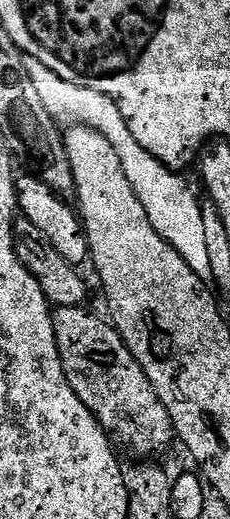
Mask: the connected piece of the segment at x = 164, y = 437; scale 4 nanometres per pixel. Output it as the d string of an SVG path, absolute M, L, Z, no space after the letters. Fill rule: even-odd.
M59 306L53 310L53 327L63 372L79 400L97 418L97 423L108 433L118 447L126 446L129 450L138 450L141 456L157 456L160 450L175 442L173 417L167 412L163 400L159 400L157 389L147 380L147 372L135 360L133 353L122 340L117 327L105 322L97 314L92 314L85 306Z

